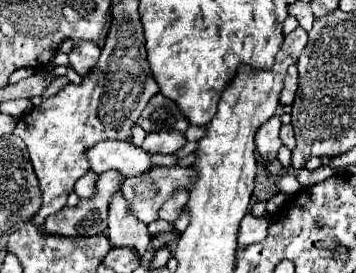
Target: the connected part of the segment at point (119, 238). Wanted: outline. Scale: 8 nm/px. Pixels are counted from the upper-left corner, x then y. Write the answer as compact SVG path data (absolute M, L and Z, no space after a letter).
M121 192L113 194L113 198L109 200L107 236L111 246L135 246L139 254L145 254L145 248L151 242L147 224L143 224L133 216Z

